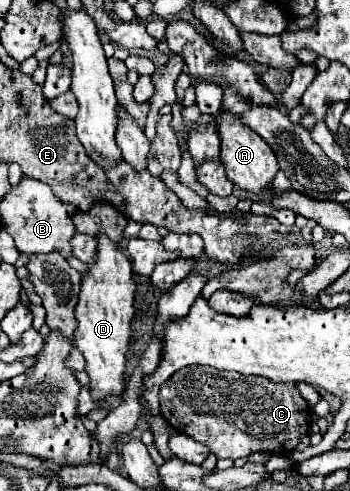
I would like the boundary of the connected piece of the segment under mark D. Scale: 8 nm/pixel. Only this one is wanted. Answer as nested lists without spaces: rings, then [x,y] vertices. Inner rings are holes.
[[[96,236],[98,250],[94,262],[82,274],[82,288],[76,304],[78,328],[74,332],[74,346],[86,358],[86,374],[90,376],[90,394],[94,400],[102,400],[108,394],[122,394],[124,390],[124,364],[130,340],[130,320],[134,316],[134,290],[132,264],[126,252],[110,244],[106,236]]]

